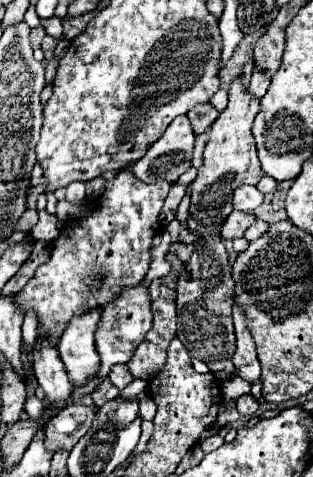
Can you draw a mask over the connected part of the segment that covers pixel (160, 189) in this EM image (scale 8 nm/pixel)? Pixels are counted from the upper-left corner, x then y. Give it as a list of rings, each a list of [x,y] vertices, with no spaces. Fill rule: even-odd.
[[[126,166],[124,170],[118,172],[118,176],[114,180],[108,182],[108,188],[104,190],[104,194],[100,196],[96,210],[92,210],[88,216],[80,218],[80,220],[72,220],[68,222],[62,230],[60,236],[52,242],[52,256],[46,264],[42,264],[34,278],[16,294],[18,306],[28,312],[28,310],[36,310],[38,312],[38,322],[40,322],[40,332],[44,332],[48,336],[48,340],[58,342],[58,338],[62,336],[62,332],[66,330],[68,322],[84,312],[90,312],[92,308],[98,306],[104,308],[108,302],[112,302],[126,286],[136,286],[144,280],[148,268],[150,268],[150,244],[154,240],[154,236],[160,232],[160,210],[162,204],[168,196],[170,184],[162,182],[162,184],[144,184],[140,182],[136,176],[132,176],[130,166]]]

